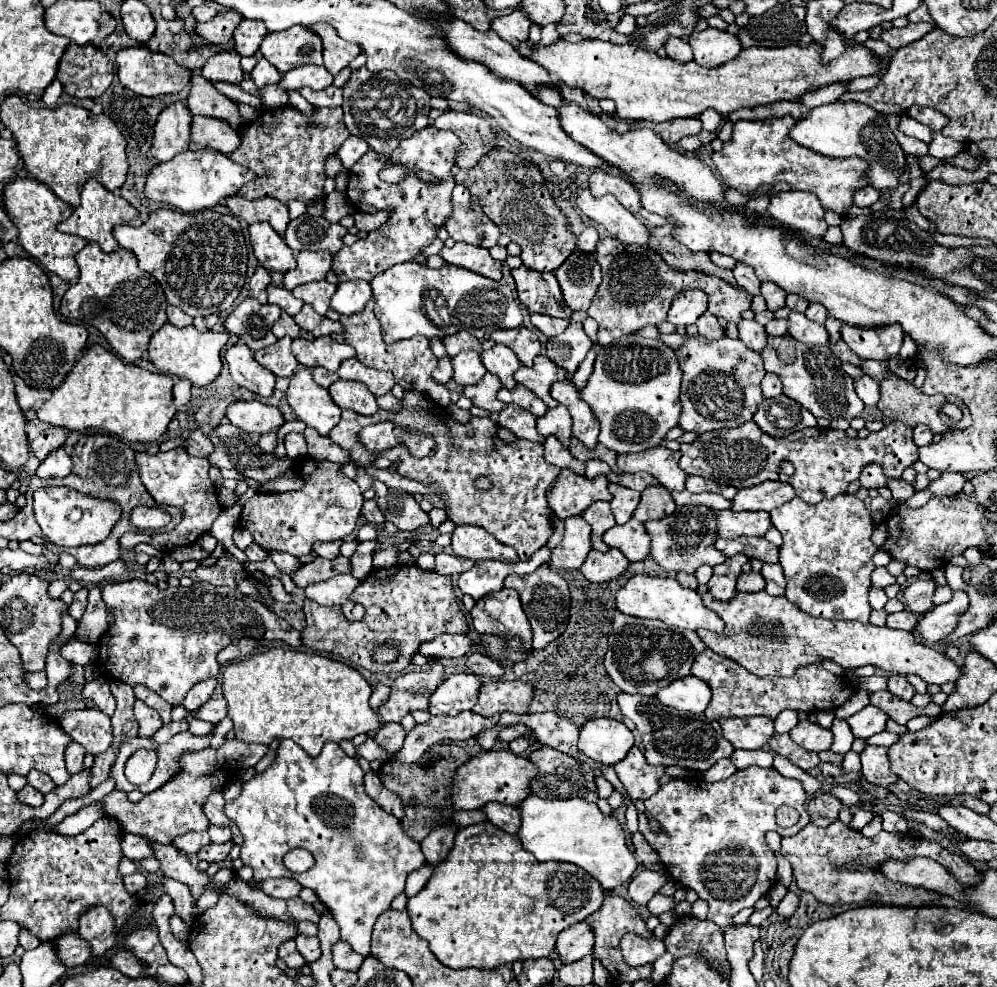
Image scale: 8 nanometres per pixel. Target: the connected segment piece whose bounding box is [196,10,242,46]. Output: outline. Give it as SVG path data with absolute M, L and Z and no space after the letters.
M224 10L224 12L218 12L214 16L214 20L204 22L204 24L196 24L196 34L202 36L206 42L218 46L218 44L224 44L232 38L232 32L240 20L242 20L242 16L238 12Z

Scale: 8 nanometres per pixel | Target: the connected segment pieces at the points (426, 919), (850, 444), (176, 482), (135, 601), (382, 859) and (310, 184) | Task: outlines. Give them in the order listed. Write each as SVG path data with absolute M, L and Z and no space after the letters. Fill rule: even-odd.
M482 822L458 830L450 856L434 866L428 884L408 900L408 914L418 936L428 942L432 954L448 968L494 968L506 962L550 956L558 934L572 924L584 922L602 902L604 888L588 872L570 862L538 862L522 848L518 836L506 834L492 822Z
M746 422L732 430L700 434L692 444L682 444L680 454L680 468L686 474L696 474L738 490L762 484L766 480L788 482L796 490L796 496L808 504L844 494L848 484L858 480L862 468L868 464L880 464L886 478L900 480L902 472L918 460L912 428L902 422L892 422L880 432L868 434L866 438L850 438L846 432L820 426L804 428L784 438L774 438L764 434L756 422ZM782 460L788 460L796 468L796 476L786 476L782 472Z
M176 448L170 452L158 452L154 456L146 454L146 452L138 452L136 454L136 464L138 464L138 472L140 472L140 480L146 486L148 494L156 500L156 504L176 504L184 510L184 518L182 522L170 530L170 532L162 532L162 534L126 534L120 538L120 548L134 548L140 542L146 542L162 552L170 552L176 546L186 546L196 542L198 536L202 536L204 532L210 530L212 522L220 516L222 506L218 502L216 496L216 488L208 476L210 470L210 462L206 458L194 458L190 456L184 448Z
M128 580L128 582L116 582L106 584L102 588L102 598L108 606L108 610L114 612L114 624L108 628L108 632L100 638L98 650L100 650L100 670L108 676L126 682L126 684L144 684L148 690L156 692L162 700L166 700L172 706L180 706L186 692L198 682L206 680L210 676L218 676L220 664L216 660L216 654L240 638L254 638L254 640L282 640L294 648L302 644L300 632L294 630L286 620L276 616L270 608L266 608L262 602L250 600L250 596L244 596L242 592L226 586L210 586L206 582L192 584L190 588L178 586L178 588L166 588L160 590L158 586L144 582L144 580Z
M282 740L276 748L276 760L252 780L242 784L238 798L228 800L224 814L240 828L244 836L242 862L254 870L252 880L262 882L266 878L292 878L302 888L310 888L332 912L340 926L340 938L346 940L354 952L370 954L370 936L376 918L390 908L390 902L404 892L406 878L412 870L418 870L426 860L422 856L420 844L406 838L400 830L400 822L384 812L370 796L364 792L364 772L356 758L342 752L336 742L326 742L320 756L310 758L292 740ZM292 848L306 848L314 856L314 866L302 874L286 870L282 858Z
M292 106L266 108L256 120L244 124L240 134L240 146L230 154L230 158L246 168L250 168L256 178L238 190L238 196L258 200L264 196L276 198L282 204L290 200L312 202L324 198L326 170L324 162L328 156L336 154L342 142L350 136L342 122L342 108L318 108L310 120L304 112Z

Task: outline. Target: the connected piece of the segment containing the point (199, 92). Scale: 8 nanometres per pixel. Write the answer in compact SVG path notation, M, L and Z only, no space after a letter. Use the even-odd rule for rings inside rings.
M194 74L192 76L192 88L190 88L190 94L186 98L186 106L188 110L196 116L212 116L212 114L218 114L214 118L222 118L222 120L228 120L232 124L232 128L240 128L246 120L240 116L236 104L226 98L224 94L220 94L210 82L204 80L204 76L200 74Z

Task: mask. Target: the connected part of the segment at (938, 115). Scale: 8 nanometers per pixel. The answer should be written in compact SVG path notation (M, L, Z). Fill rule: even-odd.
M922 106L910 108L910 110L908 110L908 116L912 116L914 120L918 120L918 122L922 122L922 124L926 124L926 126L932 128L932 130L942 130L942 128L948 124L946 114L942 114L942 112L938 112L938 110L922 108Z

